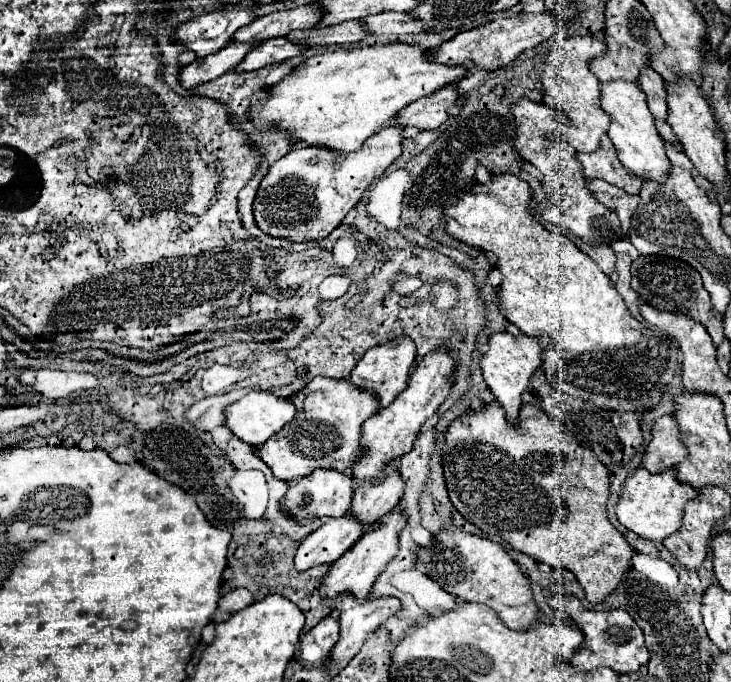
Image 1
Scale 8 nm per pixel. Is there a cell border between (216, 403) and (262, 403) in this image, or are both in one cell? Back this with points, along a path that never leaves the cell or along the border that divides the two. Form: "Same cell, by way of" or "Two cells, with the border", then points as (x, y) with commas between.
Two cells, with the border (223, 424), (225, 420), (223, 409), (232, 404), (232, 402), (239, 400), (242, 396), (245, 396), (248, 392), (258, 388)

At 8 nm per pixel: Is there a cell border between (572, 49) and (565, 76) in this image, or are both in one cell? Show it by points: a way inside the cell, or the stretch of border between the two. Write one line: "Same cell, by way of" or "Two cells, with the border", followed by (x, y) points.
Same cell, by way of (566, 63)

